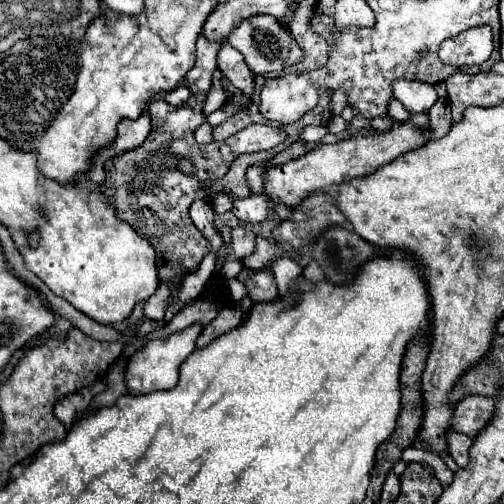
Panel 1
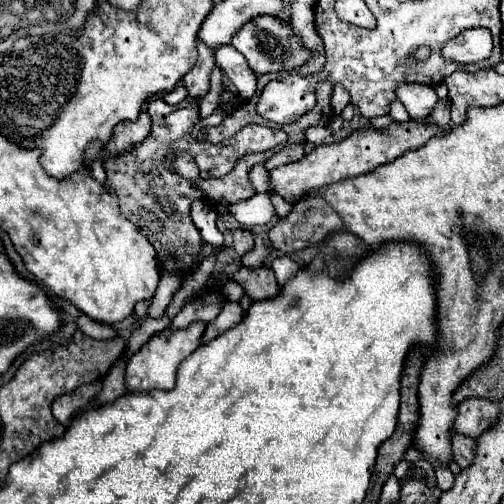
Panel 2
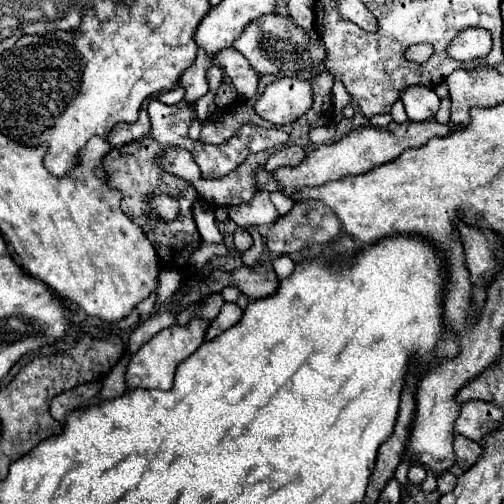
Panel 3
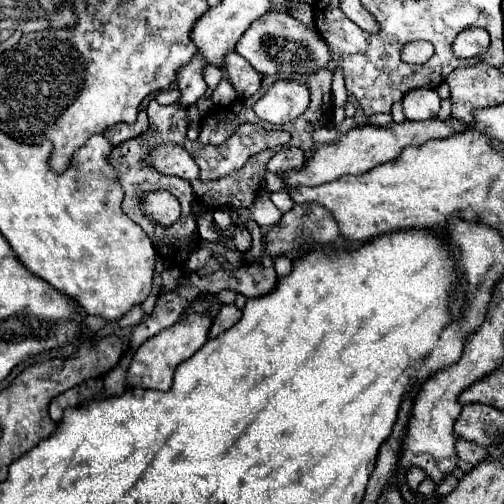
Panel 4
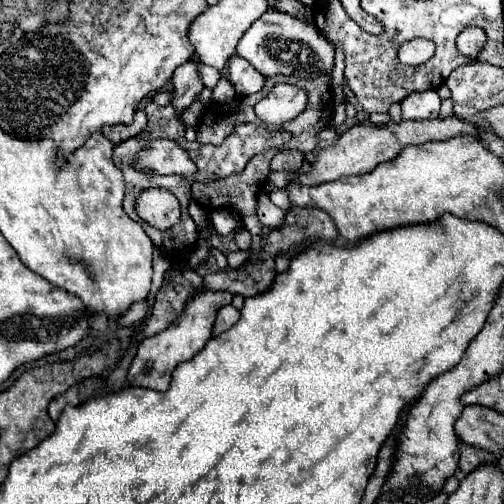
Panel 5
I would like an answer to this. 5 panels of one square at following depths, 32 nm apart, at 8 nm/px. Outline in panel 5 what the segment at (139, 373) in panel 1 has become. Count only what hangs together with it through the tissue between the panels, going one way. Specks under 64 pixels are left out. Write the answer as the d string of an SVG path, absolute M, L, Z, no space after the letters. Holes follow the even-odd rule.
M202 290L194 298L190 298L184 306L184 312L180 314L180 318L174 324L170 324L166 330L154 334L154 336L146 338L138 346L138 352L128 370L130 386L142 386L142 388L152 388L152 390L162 390L162 392L168 390L174 368L180 362L190 360L196 352L200 352L204 348L204 344L210 340L210 332L212 332L212 324L214 324L218 308L230 304L232 298L234 298L232 292L210 292L210 290Z

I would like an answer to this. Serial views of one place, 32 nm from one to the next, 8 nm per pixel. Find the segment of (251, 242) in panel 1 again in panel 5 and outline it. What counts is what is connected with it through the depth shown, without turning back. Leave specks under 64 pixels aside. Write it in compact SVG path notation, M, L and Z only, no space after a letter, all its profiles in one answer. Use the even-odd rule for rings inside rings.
M238 226L234 232L234 242L240 250L248 250L250 248L250 232L244 226Z

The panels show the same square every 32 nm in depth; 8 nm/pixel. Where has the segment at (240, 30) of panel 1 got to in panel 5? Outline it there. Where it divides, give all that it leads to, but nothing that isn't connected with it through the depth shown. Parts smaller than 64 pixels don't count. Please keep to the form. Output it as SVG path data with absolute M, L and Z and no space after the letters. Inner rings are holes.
M268 10L262 14L240 38L236 46L236 54L246 58L262 76L276 74L294 74L302 78L316 78L320 72L332 72L334 68L334 48L320 34L314 24L304 24L302 20L288 16L278 10Z

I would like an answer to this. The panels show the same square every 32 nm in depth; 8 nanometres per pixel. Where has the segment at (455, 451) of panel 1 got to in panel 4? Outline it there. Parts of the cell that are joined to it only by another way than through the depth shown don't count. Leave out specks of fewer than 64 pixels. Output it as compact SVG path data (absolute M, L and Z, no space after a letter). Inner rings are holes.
M456 438L456 454L458 454L458 466L464 472L472 470L480 460L484 460L488 456L484 446L472 444L472 442L464 440L464 438Z

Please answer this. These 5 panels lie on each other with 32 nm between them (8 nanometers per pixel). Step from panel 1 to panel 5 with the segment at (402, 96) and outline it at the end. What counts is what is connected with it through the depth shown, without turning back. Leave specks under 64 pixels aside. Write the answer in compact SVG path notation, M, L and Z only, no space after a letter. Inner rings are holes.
M424 90L424 92L412 92L412 96L406 96L402 100L402 114L406 120L428 120L438 118L440 112L440 96L436 90Z

